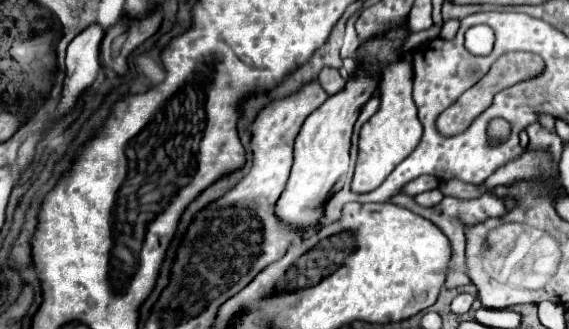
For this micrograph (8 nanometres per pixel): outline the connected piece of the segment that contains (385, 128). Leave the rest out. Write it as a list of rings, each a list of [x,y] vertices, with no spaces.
[[[402,57],[388,65],[380,79],[380,111],[364,123],[358,141],[358,161],[352,179],[354,193],[368,193],[382,185],[382,181],[392,173],[392,169],[402,162],[420,143],[422,123],[416,115],[416,105],[412,101],[412,57]]]

